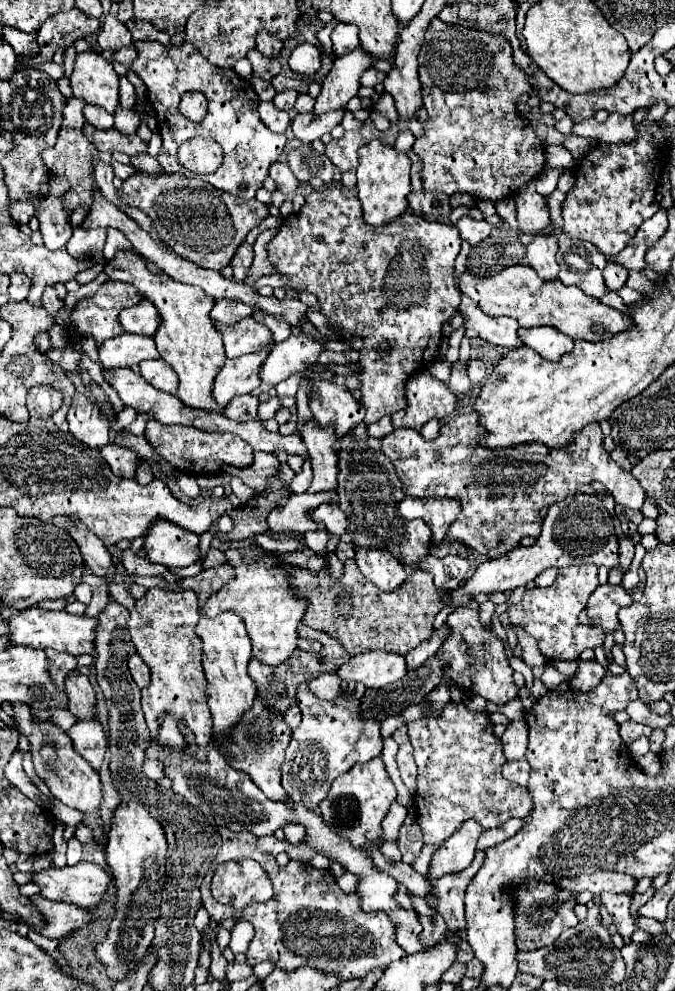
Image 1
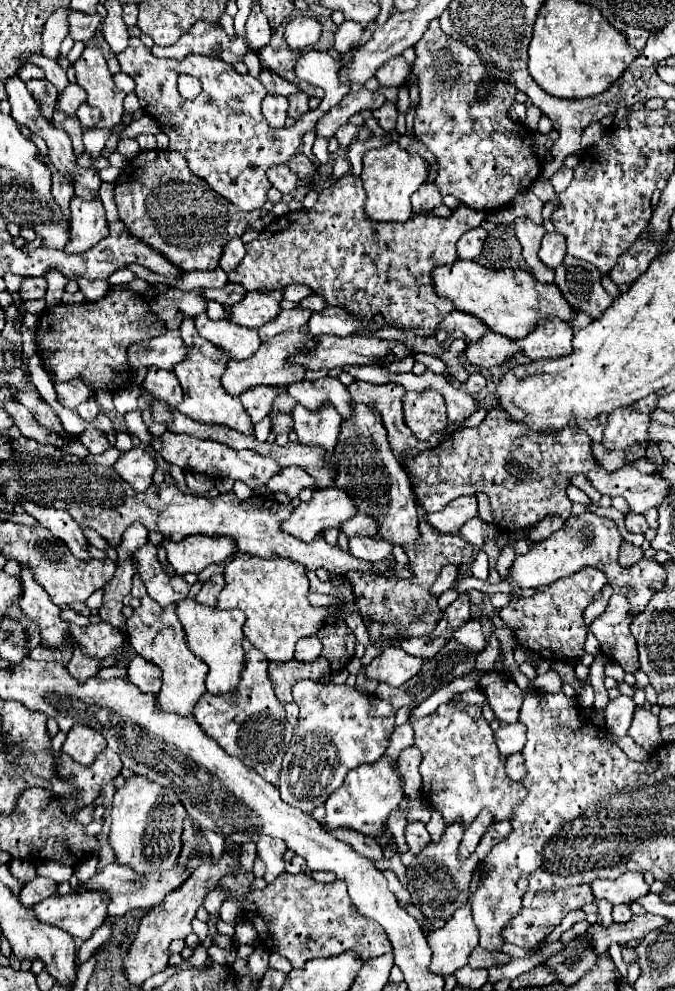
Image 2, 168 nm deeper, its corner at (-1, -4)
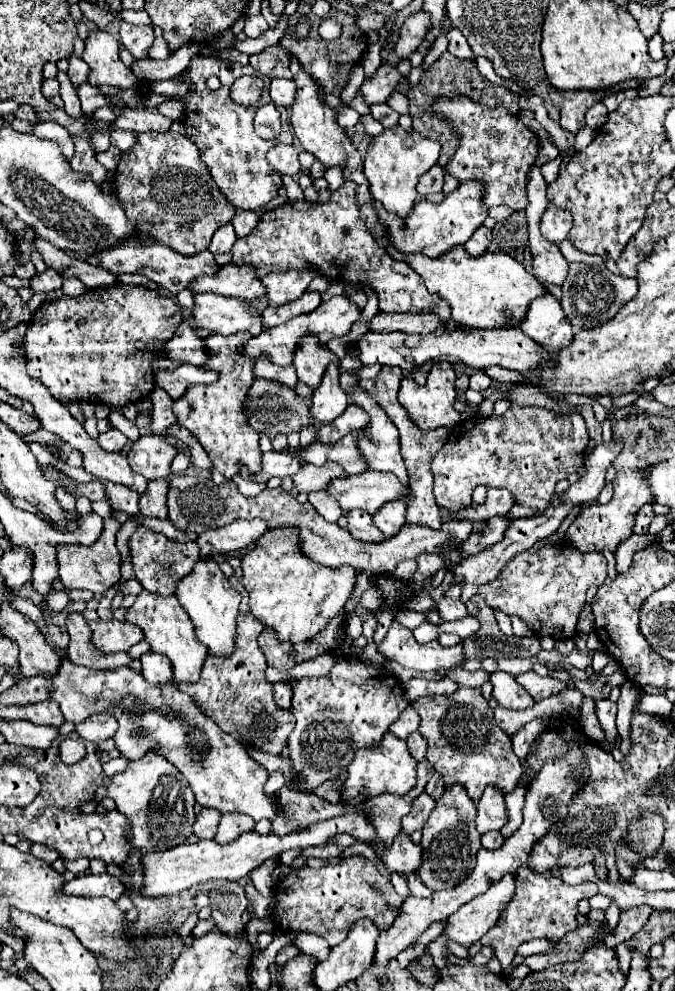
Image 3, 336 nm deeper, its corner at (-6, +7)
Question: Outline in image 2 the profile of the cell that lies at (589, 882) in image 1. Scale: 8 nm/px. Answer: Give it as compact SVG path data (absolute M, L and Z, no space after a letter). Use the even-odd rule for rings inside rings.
M624 873L618 879L594 879L590 883L594 899L606 899L610 903L632 903L642 895L648 895L650 887L638 873Z

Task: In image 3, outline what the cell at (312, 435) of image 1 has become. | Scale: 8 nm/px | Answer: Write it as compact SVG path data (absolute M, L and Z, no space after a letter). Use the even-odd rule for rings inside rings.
M331 362L323 374L321 384L313 390L311 416L319 422L331 422L347 408L347 394L339 386L339 374L339 364Z

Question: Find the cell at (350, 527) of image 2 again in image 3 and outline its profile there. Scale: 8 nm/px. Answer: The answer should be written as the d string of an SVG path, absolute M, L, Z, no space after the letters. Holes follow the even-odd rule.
M395 500L391 504L385 504L379 512L373 514L373 520L377 528L383 530L385 538L395 536L405 526L405 510L407 504L403 504L403 500Z

